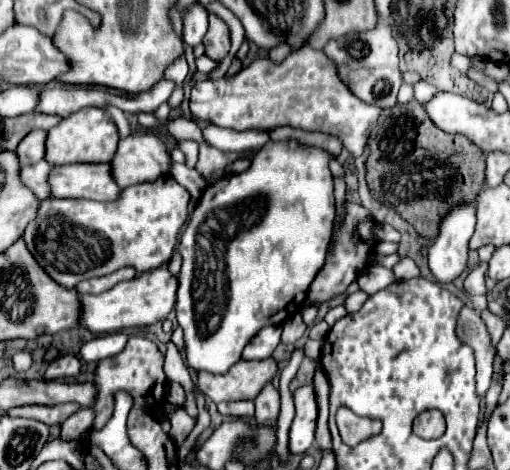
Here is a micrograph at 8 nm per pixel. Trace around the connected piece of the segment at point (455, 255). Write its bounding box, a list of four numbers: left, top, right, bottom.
[428,206,474,282]

